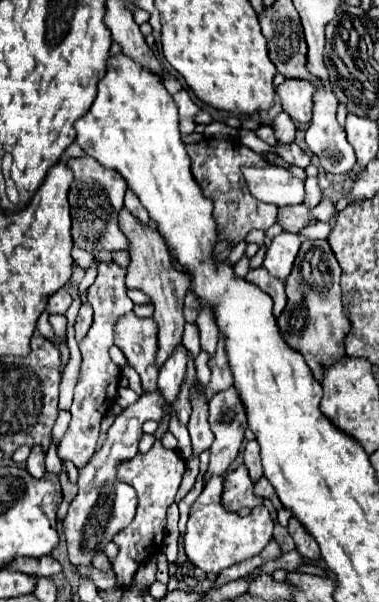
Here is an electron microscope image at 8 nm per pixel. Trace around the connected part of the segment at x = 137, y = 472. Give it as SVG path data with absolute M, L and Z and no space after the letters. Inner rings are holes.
M159 440L149 452L137 454L133 456L133 460L123 460L121 464L117 464L117 478L133 486L139 498L137 516L133 518L133 524L129 524L129 528L123 528L117 536L113 536L113 542L119 546L119 554L117 558L111 560L111 564L115 574L119 576L117 578L119 586L129 586L133 578L125 576L133 576L145 558L155 556L161 550L165 534L165 512L175 500L183 472L185 472L185 462L179 456L179 452L165 450Z

